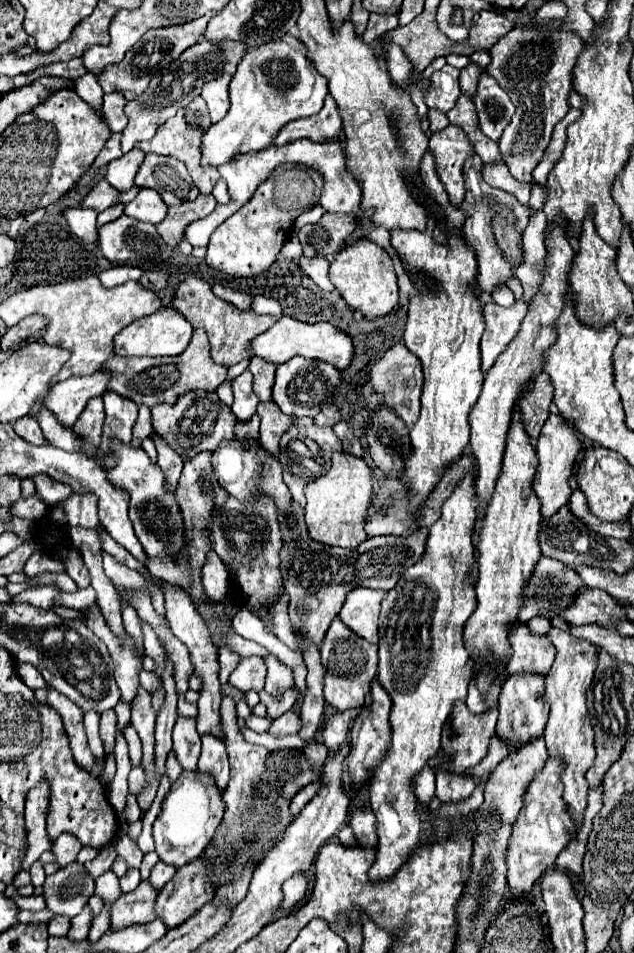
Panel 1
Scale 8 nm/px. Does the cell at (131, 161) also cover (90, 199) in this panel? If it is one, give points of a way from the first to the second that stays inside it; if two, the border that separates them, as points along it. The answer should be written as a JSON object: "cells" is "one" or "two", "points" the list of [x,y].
{"cells":"two","points":[[103,178],[116,191],[120,191],[120,193],[130,191]]}

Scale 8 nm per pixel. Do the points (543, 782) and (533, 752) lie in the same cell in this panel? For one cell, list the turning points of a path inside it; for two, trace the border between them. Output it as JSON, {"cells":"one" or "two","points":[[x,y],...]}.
{"cells":"two","points":[[513,824],[518,819],[518,815],[522,810],[523,798],[529,784],[536,776],[536,773],[539,773],[544,768],[549,756]]}

